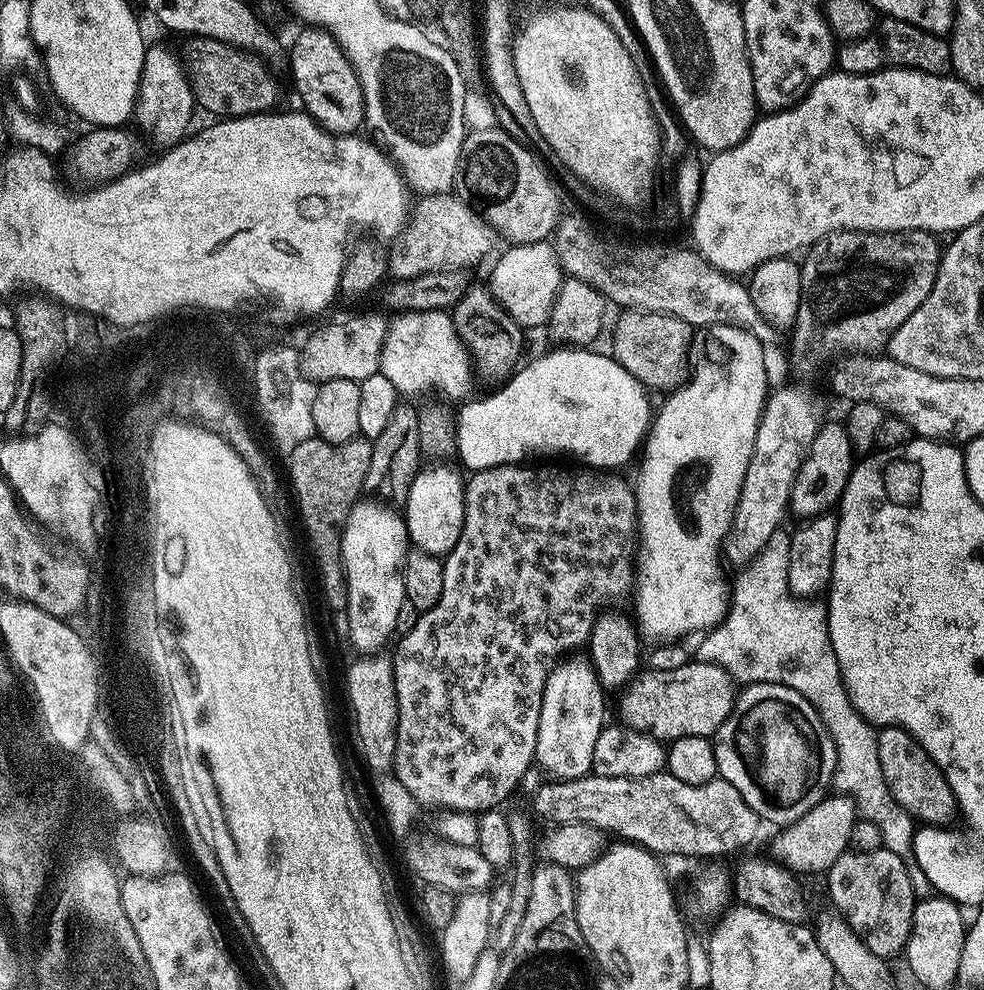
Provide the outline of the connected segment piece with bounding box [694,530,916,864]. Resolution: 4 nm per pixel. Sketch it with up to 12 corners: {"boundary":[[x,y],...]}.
{"boundary":[[781,530],[743,569],[699,663],[781,684],[836,746],[833,787],[913,861],[916,822],[850,702],[823,603],[788,585]]}

